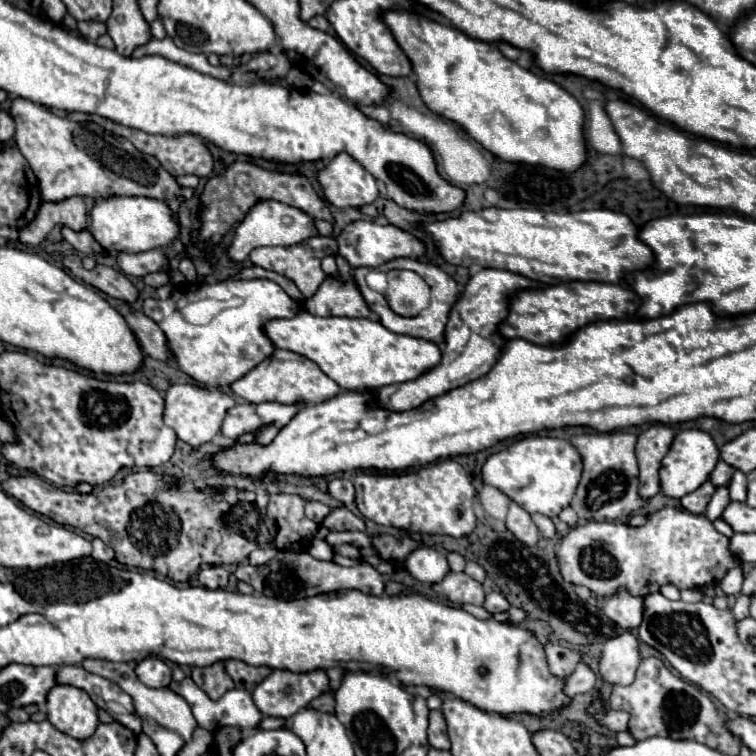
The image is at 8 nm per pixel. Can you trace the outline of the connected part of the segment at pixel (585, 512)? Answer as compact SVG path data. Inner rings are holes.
M593 432L571 438L583 456L583 478L573 496L571 508L585 520L617 520L643 508L649 500L639 494L639 464L635 456L637 434L631 432Z

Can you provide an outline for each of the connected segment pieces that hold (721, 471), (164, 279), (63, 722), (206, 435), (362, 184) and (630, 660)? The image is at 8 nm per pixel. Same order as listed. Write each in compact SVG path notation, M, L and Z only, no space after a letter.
M719 460L719 462L717 462L717 466L715 466L715 470L711 472L709 480L711 480L715 486L727 486L727 484L729 484L729 480L731 480L731 476L733 476L733 472L735 472L735 468L733 468L733 466L729 466L727 462Z
M155 272L155 274L143 276L143 282L145 282L145 286L159 288L159 286L163 286L163 284L169 284L169 276L167 276L165 272Z
M63 684L53 686L47 694L47 720L75 740L91 738L99 724L97 706L89 694Z
M173 384L165 394L165 424L175 430L177 438L187 442L189 446L201 446L211 442L213 436L219 434L221 422L231 406L235 406L235 398L227 396L215 388L203 388L197 384Z
M347 152L331 158L317 180L325 198L339 208L361 208L379 196L375 178Z
M623 632L605 642L599 672L609 684L625 686L635 680L641 660L643 658L639 652L639 638L631 632Z

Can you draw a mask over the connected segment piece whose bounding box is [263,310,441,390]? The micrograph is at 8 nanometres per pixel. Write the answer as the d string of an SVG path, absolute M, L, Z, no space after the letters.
M301 310L293 318L275 318L263 326L275 348L285 348L313 360L343 390L365 390L417 378L441 360L441 350L421 338L389 332L371 318L321 318Z

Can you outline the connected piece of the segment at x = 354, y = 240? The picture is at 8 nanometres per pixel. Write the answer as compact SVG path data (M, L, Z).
M357 220L351 222L337 238L337 246L339 246L339 254L349 262L351 268L357 266L369 266L369 268L377 268L383 262L389 262L393 258L399 256L407 256L407 258L419 258L425 254L425 246L423 242L419 242L415 236L411 236L409 232L403 232L391 224L379 226L375 222L367 222L367 220Z

